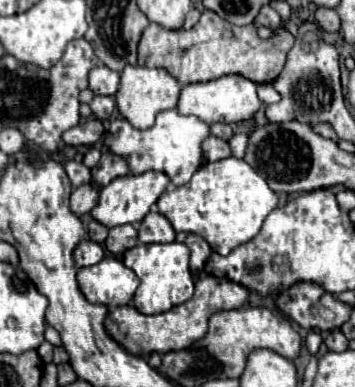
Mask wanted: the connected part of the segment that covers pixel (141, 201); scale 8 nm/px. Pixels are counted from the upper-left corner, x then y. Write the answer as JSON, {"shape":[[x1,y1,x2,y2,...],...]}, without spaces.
{"shape":[[147,171,141,175,125,175,119,179,113,179,107,187,101,189,101,205,97,201,97,205,91,209,91,217,95,221,99,221,105,227,117,227,117,225,125,225,125,223,139,223,151,209,151,205,159,199,159,195,169,187,169,179,163,173,157,171]]}

